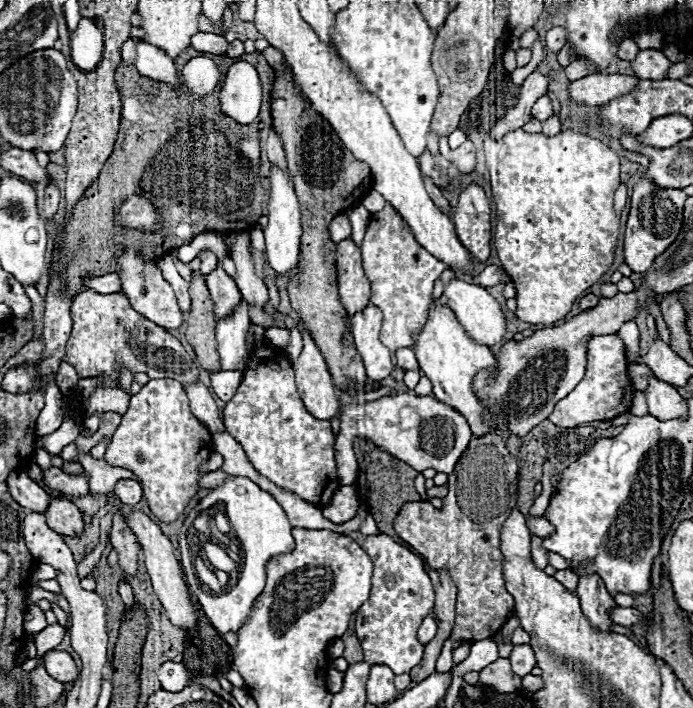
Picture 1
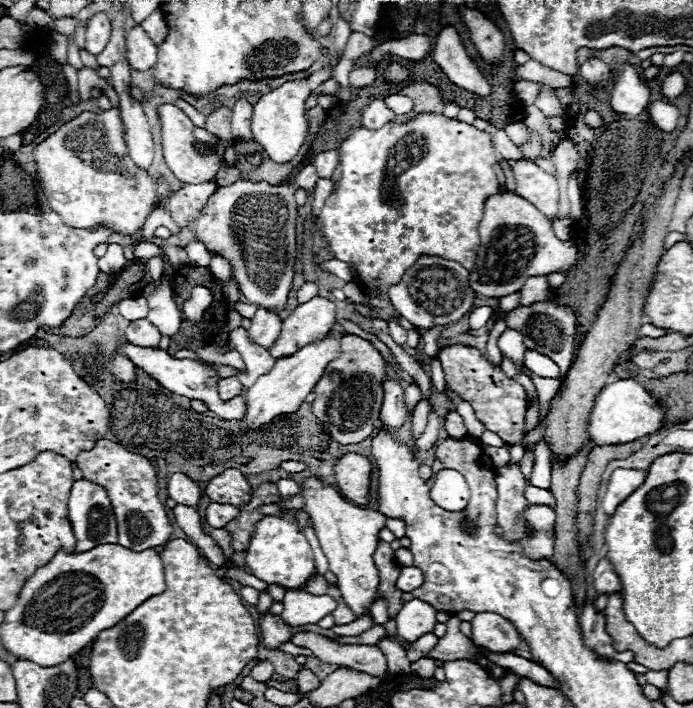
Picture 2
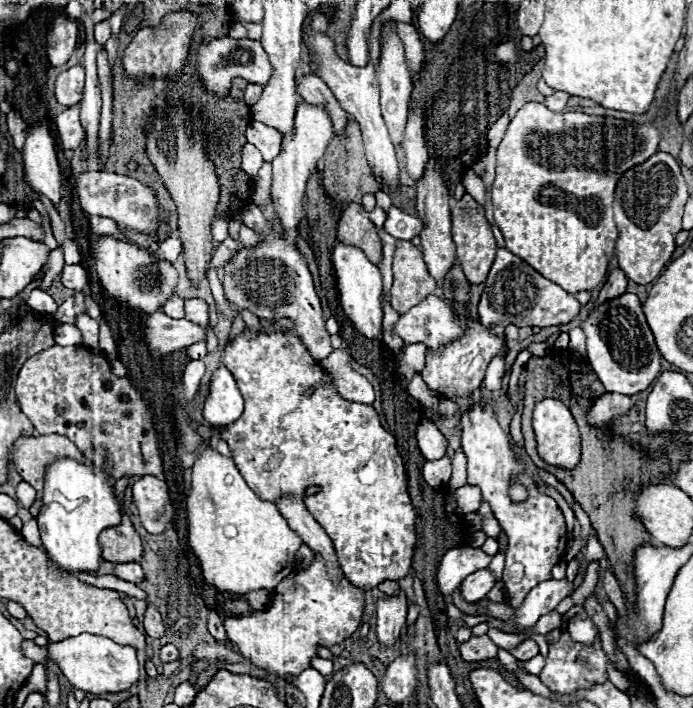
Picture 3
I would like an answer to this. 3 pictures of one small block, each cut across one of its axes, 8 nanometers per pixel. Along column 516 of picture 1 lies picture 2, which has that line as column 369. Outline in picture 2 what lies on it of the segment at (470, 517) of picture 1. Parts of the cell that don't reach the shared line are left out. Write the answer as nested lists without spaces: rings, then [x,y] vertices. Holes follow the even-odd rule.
[[[346,454],[336,464],[336,480],[344,498],[356,506],[368,504],[372,464],[360,454]]]

